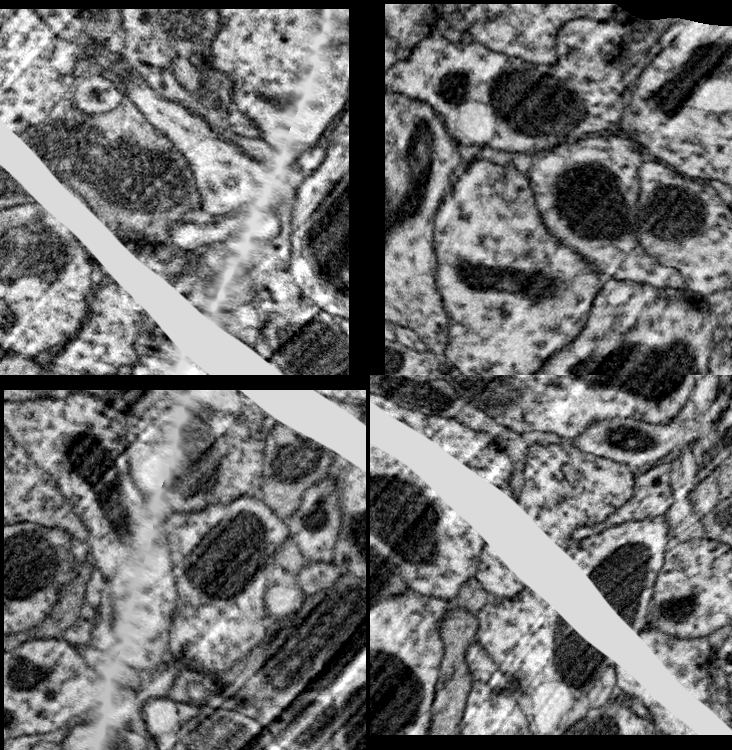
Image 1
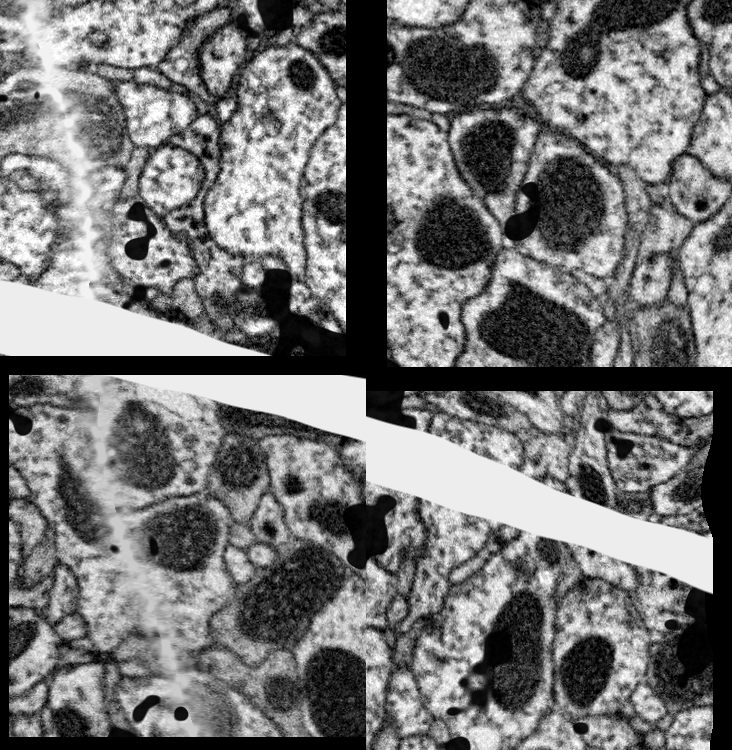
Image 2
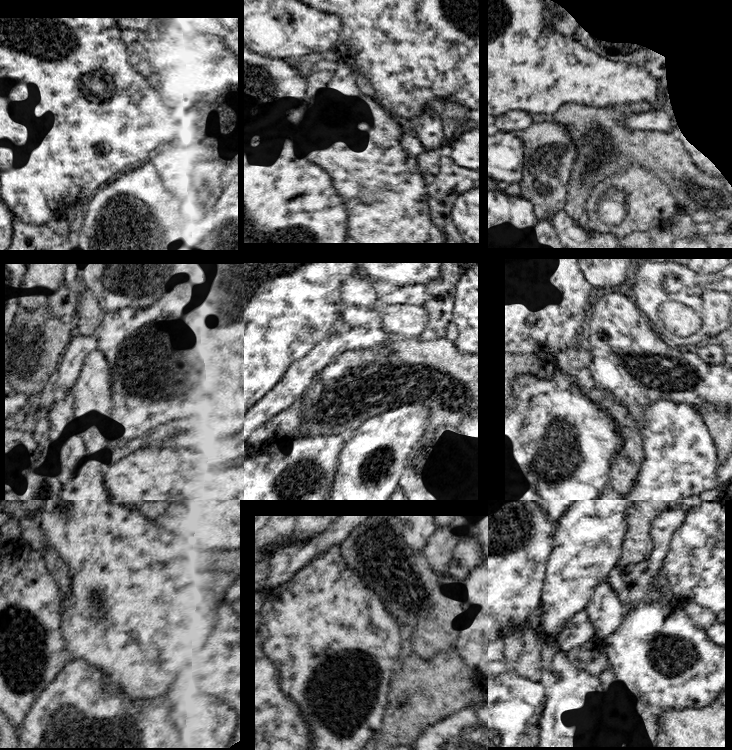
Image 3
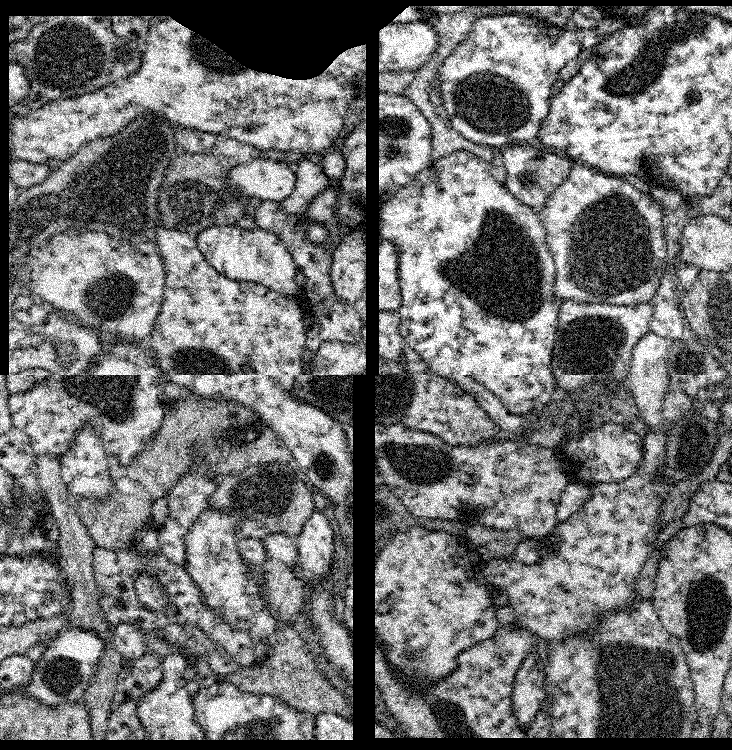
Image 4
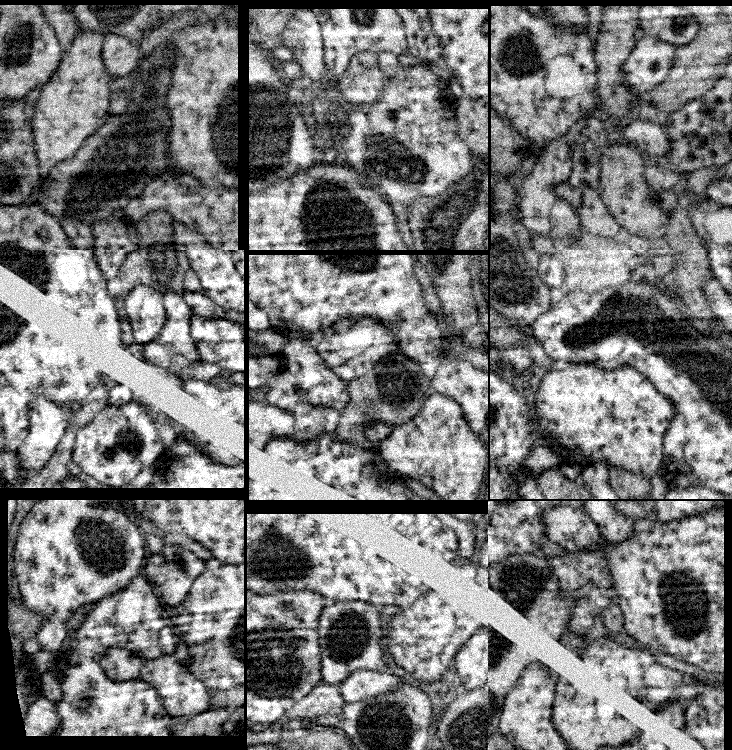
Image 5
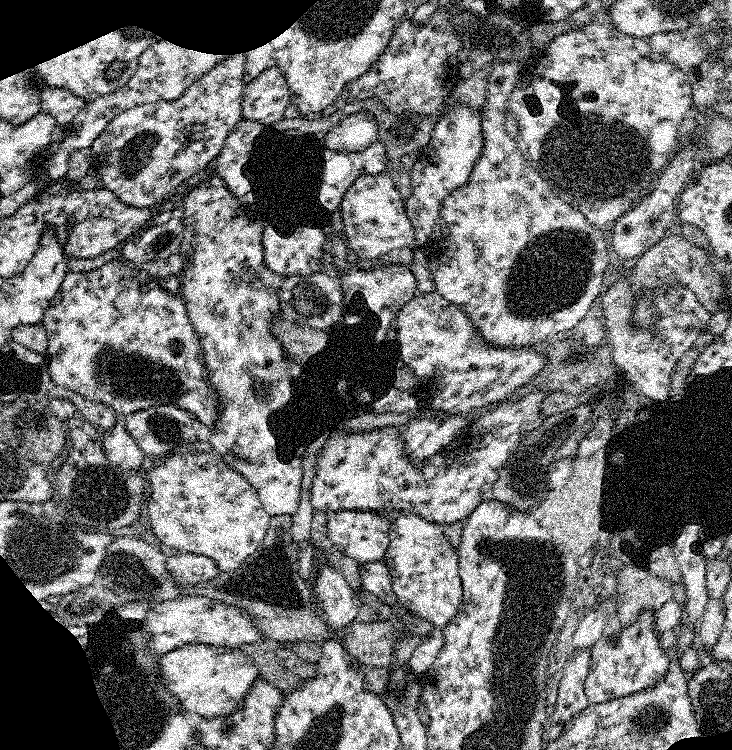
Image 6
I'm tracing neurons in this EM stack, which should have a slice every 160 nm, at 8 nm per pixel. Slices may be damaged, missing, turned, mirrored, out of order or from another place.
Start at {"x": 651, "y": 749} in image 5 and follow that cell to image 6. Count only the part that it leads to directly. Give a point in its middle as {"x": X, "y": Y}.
{"x": 242, "y": 736}

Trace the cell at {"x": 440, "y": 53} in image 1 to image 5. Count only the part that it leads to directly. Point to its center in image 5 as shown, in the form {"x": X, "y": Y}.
{"x": 72, "y": 552}

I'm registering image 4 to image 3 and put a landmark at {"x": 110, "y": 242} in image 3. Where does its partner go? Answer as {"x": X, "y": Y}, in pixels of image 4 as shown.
{"x": 625, "y": 230}

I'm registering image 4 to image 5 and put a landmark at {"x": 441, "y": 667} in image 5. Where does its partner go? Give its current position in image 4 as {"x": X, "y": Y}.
{"x": 629, "y": 411}

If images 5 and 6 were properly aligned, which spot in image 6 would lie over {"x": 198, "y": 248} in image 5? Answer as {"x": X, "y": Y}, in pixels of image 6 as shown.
{"x": 464, "y": 154}

